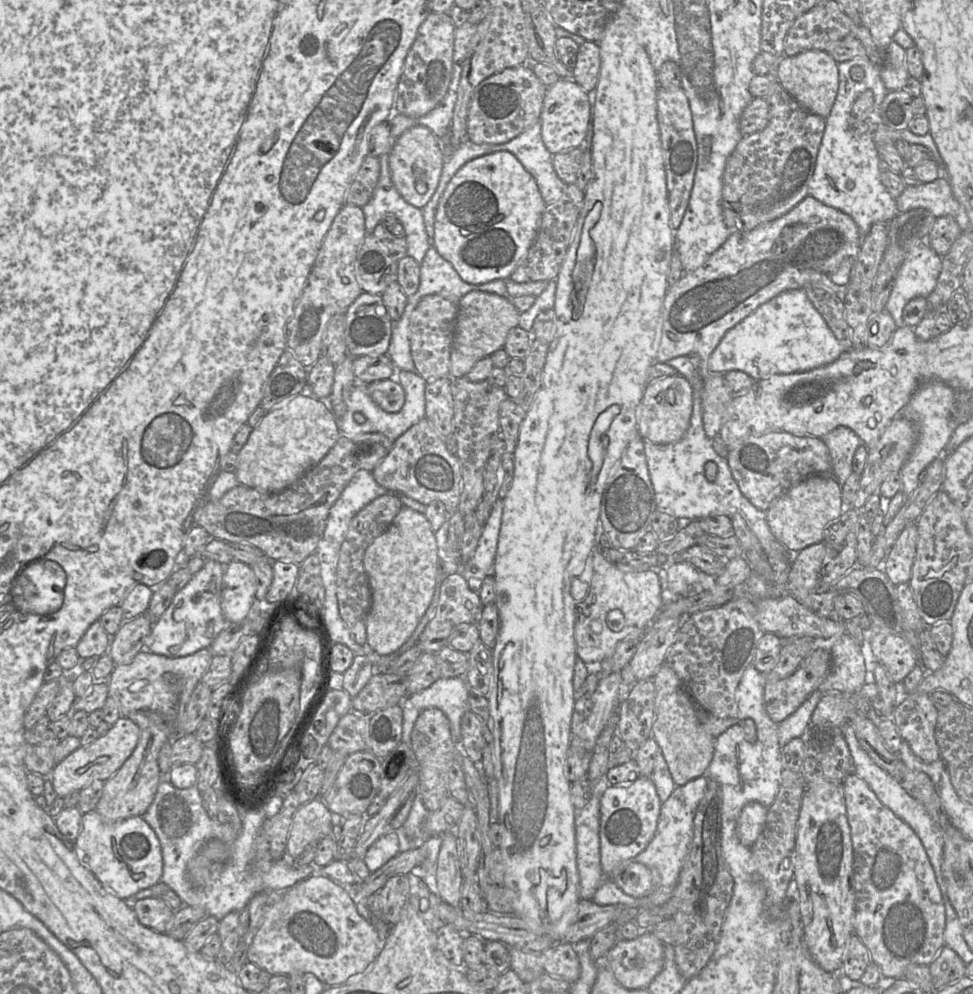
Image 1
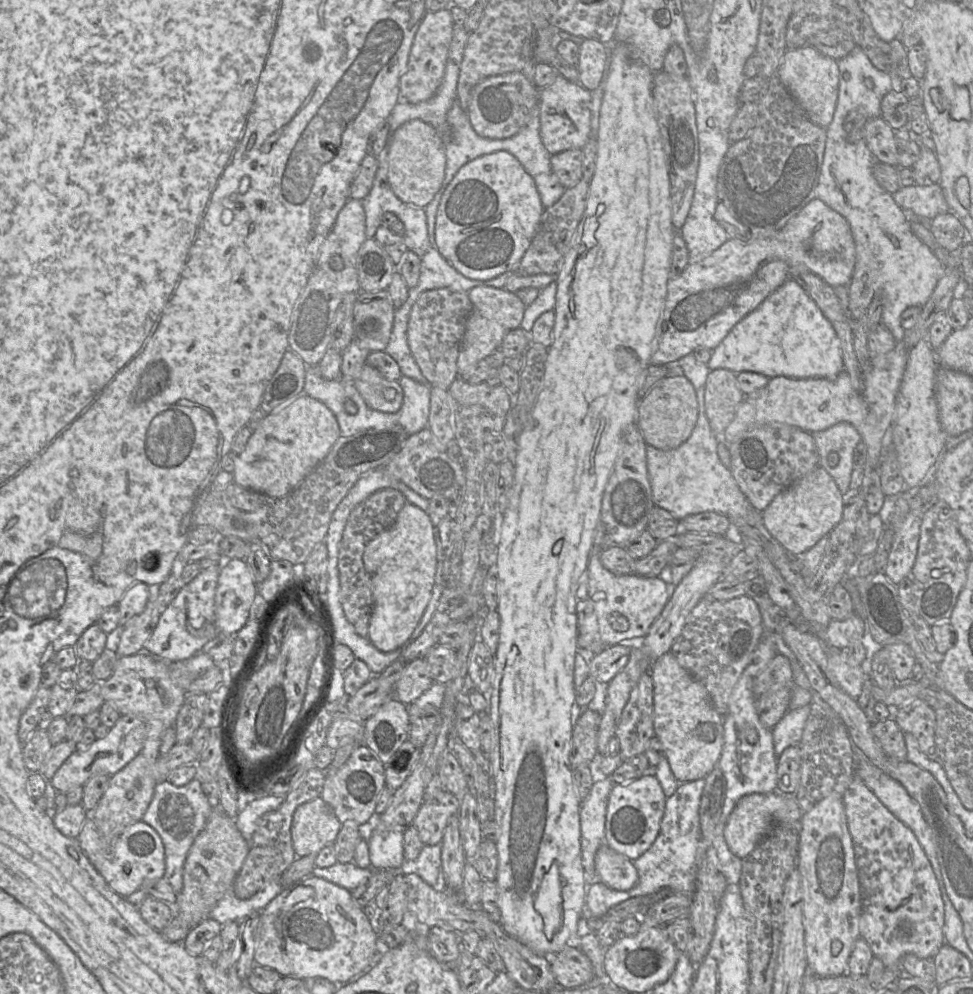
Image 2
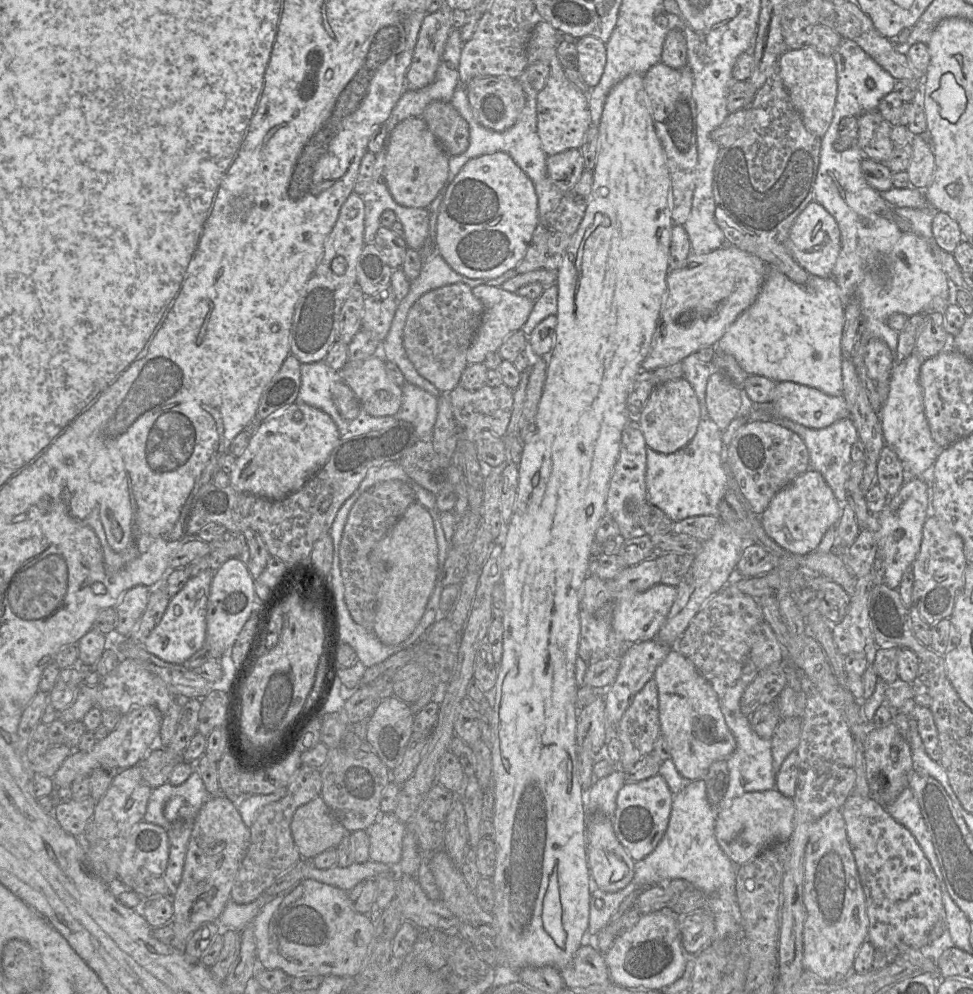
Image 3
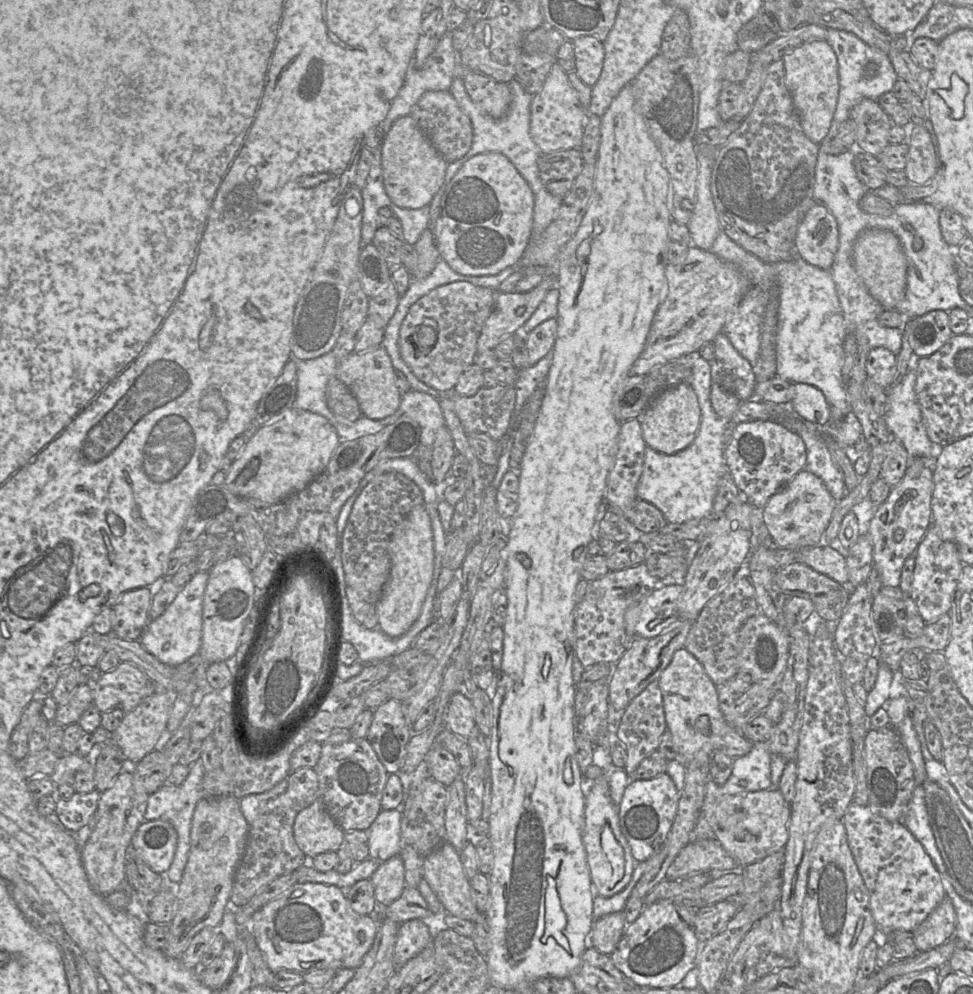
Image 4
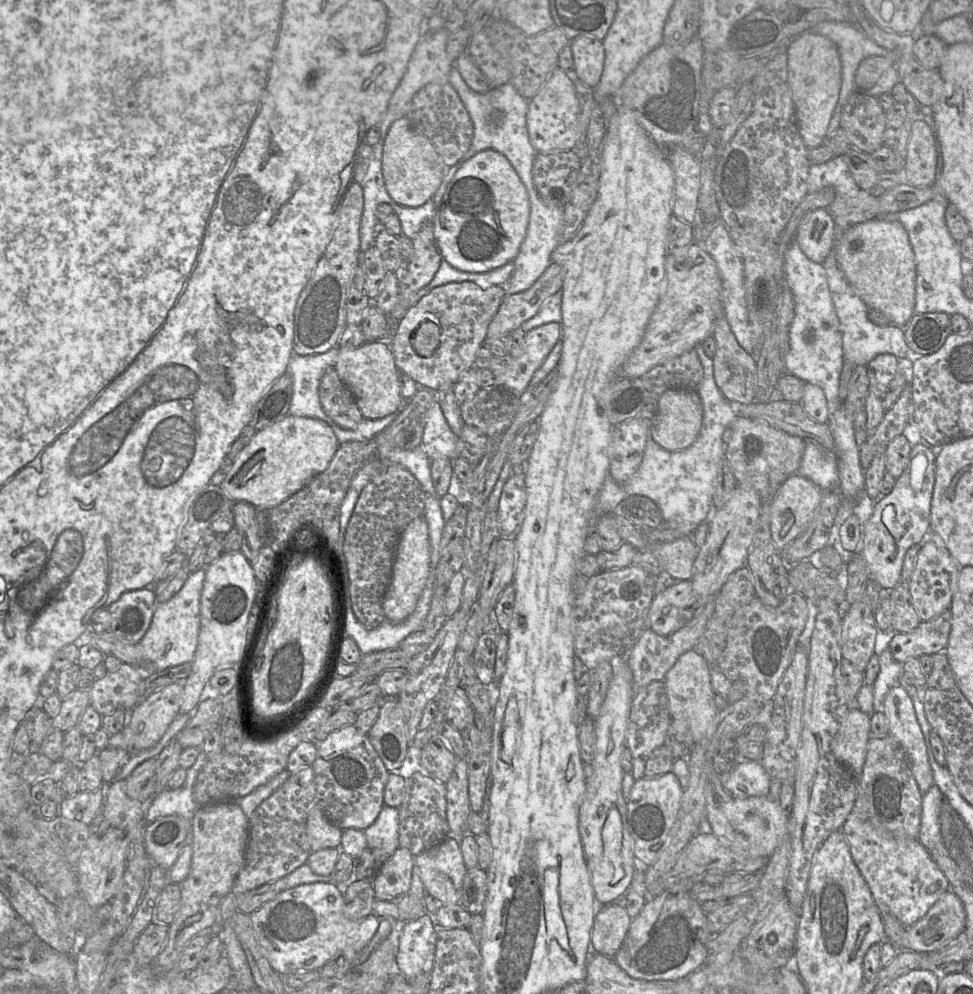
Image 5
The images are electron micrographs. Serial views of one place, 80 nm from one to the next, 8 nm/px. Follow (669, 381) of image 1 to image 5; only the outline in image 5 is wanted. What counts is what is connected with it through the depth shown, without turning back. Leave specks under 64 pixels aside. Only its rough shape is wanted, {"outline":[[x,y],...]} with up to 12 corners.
{"outline":[[693,389],[659,398],[650,437],[668,451],[691,446],[703,420]]}

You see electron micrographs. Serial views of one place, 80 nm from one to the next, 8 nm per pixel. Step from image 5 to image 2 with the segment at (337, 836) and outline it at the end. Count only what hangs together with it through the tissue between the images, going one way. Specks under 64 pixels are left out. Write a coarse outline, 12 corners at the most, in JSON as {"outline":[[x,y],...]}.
{"outline":[[321,797],[299,805],[296,856],[334,844],[341,826]]}

